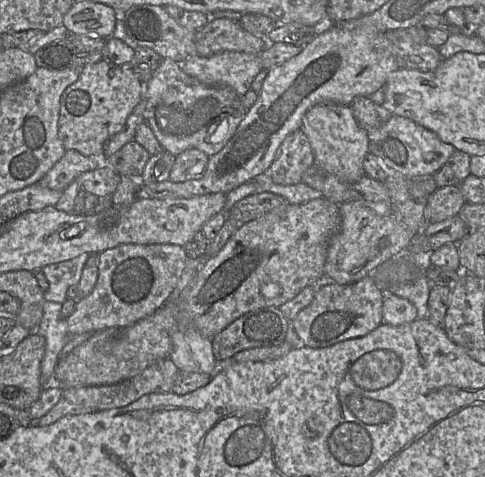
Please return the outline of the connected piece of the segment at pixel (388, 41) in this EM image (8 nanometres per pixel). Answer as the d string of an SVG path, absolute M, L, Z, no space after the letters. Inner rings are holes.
M328 22L320 27L318 34L306 43L300 53L268 70L256 102L246 111L233 137L224 148L211 156L204 176L185 182L172 182L169 179L142 185L140 194L147 198L192 198L195 196L223 192L228 194L238 186L250 182L257 175L270 168L282 142L291 133L300 130L304 115L312 107L322 103L351 105L358 96L368 97L385 85L389 75L401 68L398 62L398 45L401 42L427 43L434 47L444 44L450 33L445 30L425 28L421 24L409 28L382 31L375 27L348 30Z

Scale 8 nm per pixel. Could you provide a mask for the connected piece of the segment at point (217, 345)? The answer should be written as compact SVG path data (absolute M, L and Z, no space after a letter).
M270 306L242 315L211 339L217 365L224 365L232 356L245 349L283 344L286 341L288 327L289 319L285 317L279 307Z

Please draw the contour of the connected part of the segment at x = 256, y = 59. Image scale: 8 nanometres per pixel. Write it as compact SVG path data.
M224 51L208 57L195 54L179 62L179 66L183 72L197 79L202 84L231 87L240 97L246 94L256 75L263 70L259 54L237 51Z

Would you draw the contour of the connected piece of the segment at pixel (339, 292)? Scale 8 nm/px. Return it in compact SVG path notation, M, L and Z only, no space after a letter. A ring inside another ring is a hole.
M371 276L351 284L325 281L317 286L311 303L292 320L302 345L312 348L329 347L344 340L364 336L382 323L385 292Z

